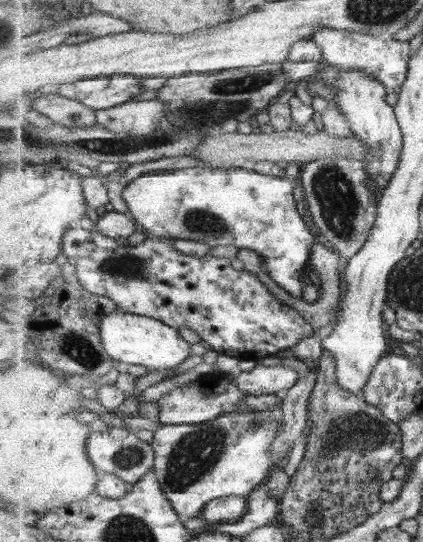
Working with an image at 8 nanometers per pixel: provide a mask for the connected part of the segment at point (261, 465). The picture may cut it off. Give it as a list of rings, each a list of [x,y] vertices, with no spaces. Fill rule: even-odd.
[[[264,410],[257,412],[232,412],[232,414],[224,414],[224,417],[216,418],[216,421],[212,420],[209,422],[202,422],[200,424],[161,424],[161,428],[154,433],[154,440],[151,446],[155,449],[155,474],[159,476],[160,485],[163,488],[164,495],[167,496],[168,501],[175,508],[179,516],[185,520],[188,518],[198,518],[200,514],[203,514],[206,506],[212,503],[214,500],[230,497],[230,496],[248,496],[258,486],[262,486],[266,483],[270,477],[271,472],[275,471],[277,468],[283,465],[285,459],[282,463],[274,463],[272,458],[266,453],[268,449],[272,446],[272,442],[278,435],[278,430],[282,427],[282,421],[280,420],[280,412],[274,410]]]

